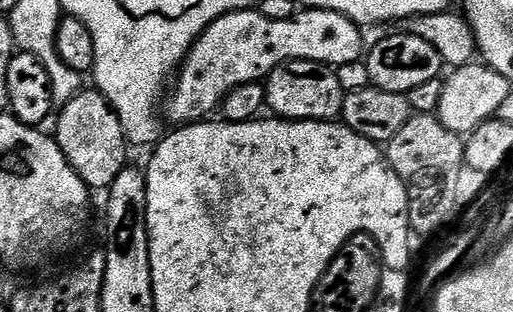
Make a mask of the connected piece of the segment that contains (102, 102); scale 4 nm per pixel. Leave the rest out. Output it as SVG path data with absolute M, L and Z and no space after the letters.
M81 90L68 104L58 109L59 121L55 124L53 139L59 143L67 164L73 166L73 170L86 182L88 189L106 190L110 188L113 178L117 178L117 174L128 167L129 145L117 114L108 106L104 96L98 90L87 91Z

